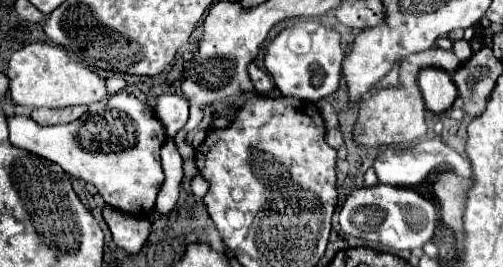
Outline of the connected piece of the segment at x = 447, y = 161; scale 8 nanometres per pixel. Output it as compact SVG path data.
M434 138L434 140L424 140L420 144L414 144L410 148L390 148L390 150L384 150L378 154L378 158L374 160L372 164L376 176L378 176L378 182L380 184L390 184L390 186L414 186L414 184L420 184L422 180L426 180L426 176L434 170L454 170L458 176L462 178L470 178L472 176L472 168L470 168L470 162L460 156L458 152L446 148L442 144L440 138Z

